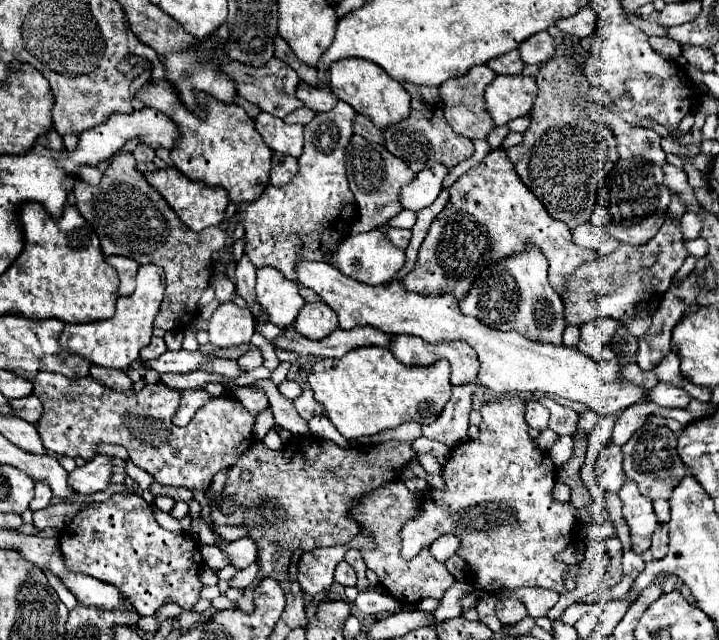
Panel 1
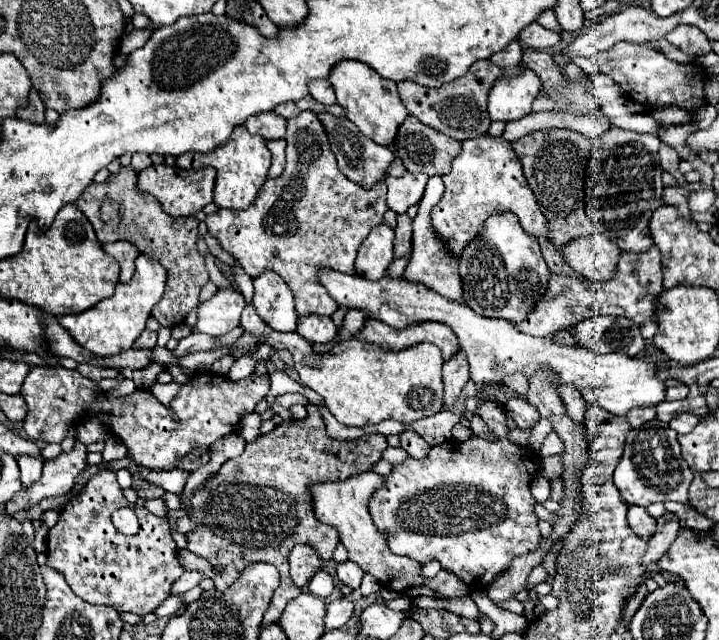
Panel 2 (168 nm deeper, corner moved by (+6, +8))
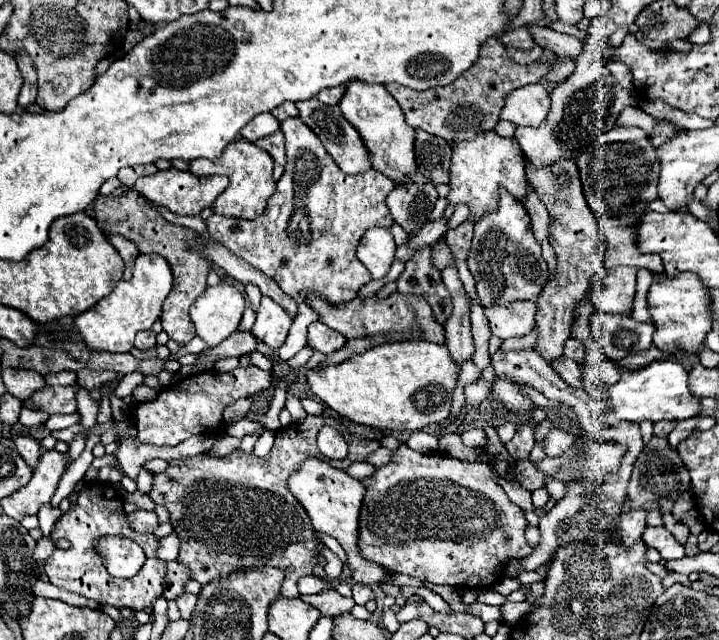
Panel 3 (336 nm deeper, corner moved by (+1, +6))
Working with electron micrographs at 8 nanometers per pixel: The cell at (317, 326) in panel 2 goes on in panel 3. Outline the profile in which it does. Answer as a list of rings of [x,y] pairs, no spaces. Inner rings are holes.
[[[315,321],[311,323],[309,327],[309,345],[319,351],[319,353],[333,353],[333,351],[339,351],[343,345],[345,345],[345,337],[339,333],[339,331],[333,331],[329,329],[327,325],[323,325],[321,321]]]

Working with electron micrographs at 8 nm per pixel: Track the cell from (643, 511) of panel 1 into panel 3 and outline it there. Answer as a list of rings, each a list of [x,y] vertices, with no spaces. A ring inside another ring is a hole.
[[[647,527],[643,533],[643,541],[649,547],[655,547],[661,557],[667,559],[679,559],[685,557],[685,549],[681,543],[677,543],[677,539],[665,529],[665,527]]]

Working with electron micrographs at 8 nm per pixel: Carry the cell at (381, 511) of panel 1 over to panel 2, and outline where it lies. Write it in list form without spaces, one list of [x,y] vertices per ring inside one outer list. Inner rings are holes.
[[[374,471],[354,475],[354,477],[348,477],[346,481],[338,481],[338,483],[330,483],[330,481],[328,483],[318,483],[318,485],[312,487],[316,517],[322,523],[332,525],[332,527],[338,529],[340,541],[348,549],[348,559],[358,563],[364,573],[374,575],[380,581],[382,587],[402,593],[402,591],[406,591],[410,587],[426,585],[438,597],[462,597],[462,595],[466,595],[468,593],[468,585],[458,581],[458,577],[454,577],[454,573],[442,569],[436,577],[428,579],[428,577],[422,575],[422,565],[418,565],[418,561],[412,561],[410,557],[396,555],[396,553],[392,553],[388,549],[386,537],[374,525],[372,515],[370,515],[370,499],[372,499],[374,491],[378,491],[382,485],[384,485],[384,477],[374,473]]]

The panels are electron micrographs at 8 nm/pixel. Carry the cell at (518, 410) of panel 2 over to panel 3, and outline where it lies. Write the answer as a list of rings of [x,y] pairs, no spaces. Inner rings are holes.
[[[521,425],[521,427],[517,427],[517,433],[513,435],[513,439],[505,443],[505,449],[509,451],[509,455],[511,455],[515,461],[523,461],[523,459],[529,457],[529,451],[531,451],[533,445],[535,445],[533,429],[535,429],[535,427],[531,427],[531,425]]]

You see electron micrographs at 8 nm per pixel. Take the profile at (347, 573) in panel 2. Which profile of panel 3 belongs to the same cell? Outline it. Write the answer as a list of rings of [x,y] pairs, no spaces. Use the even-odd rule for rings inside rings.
[[[359,583],[353,585],[353,601],[355,601],[357,605],[367,605],[371,599],[375,599],[375,593],[371,591],[371,587],[359,585]]]

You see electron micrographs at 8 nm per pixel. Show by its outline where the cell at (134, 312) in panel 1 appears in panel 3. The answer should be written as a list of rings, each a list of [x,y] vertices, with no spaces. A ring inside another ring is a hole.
[[[139,255],[135,259],[135,269],[131,281],[119,281],[111,295],[95,303],[91,309],[75,317],[75,325],[79,327],[85,343],[91,349],[111,351],[111,353],[127,353],[133,347],[133,339],[139,331],[151,329],[151,325],[161,317],[161,307],[165,297],[169,295],[173,285],[171,267],[159,255]]]

